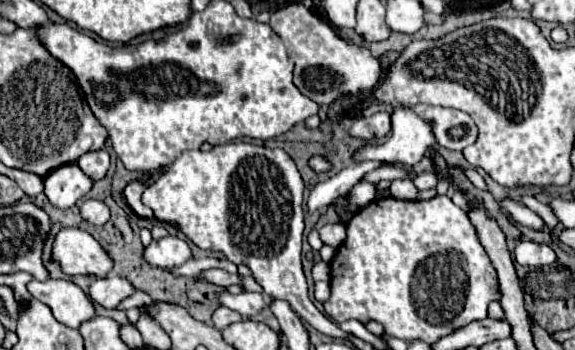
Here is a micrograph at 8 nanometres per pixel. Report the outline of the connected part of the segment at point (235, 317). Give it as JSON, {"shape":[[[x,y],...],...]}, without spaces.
{"shape":[[[218,306],[212,314],[212,322],[214,322],[216,330],[224,330],[228,324],[238,322],[238,320],[240,320],[240,314],[230,310],[230,308],[224,308],[224,306]]]}

